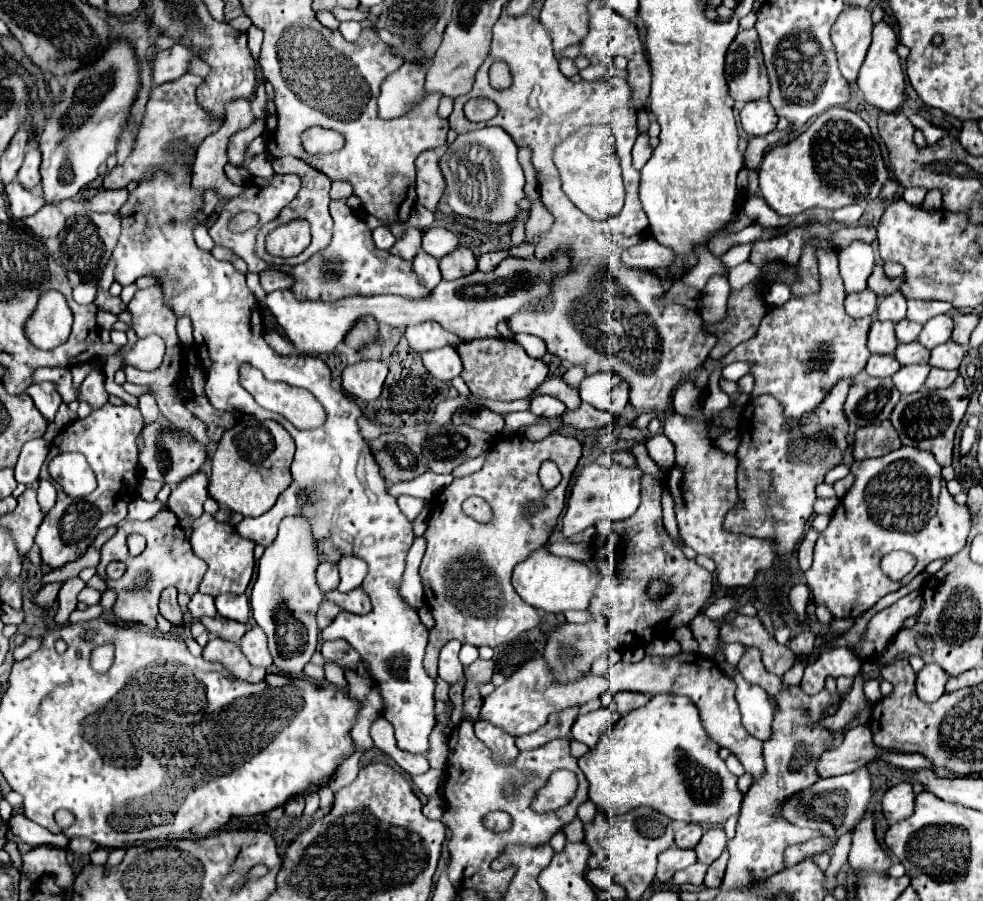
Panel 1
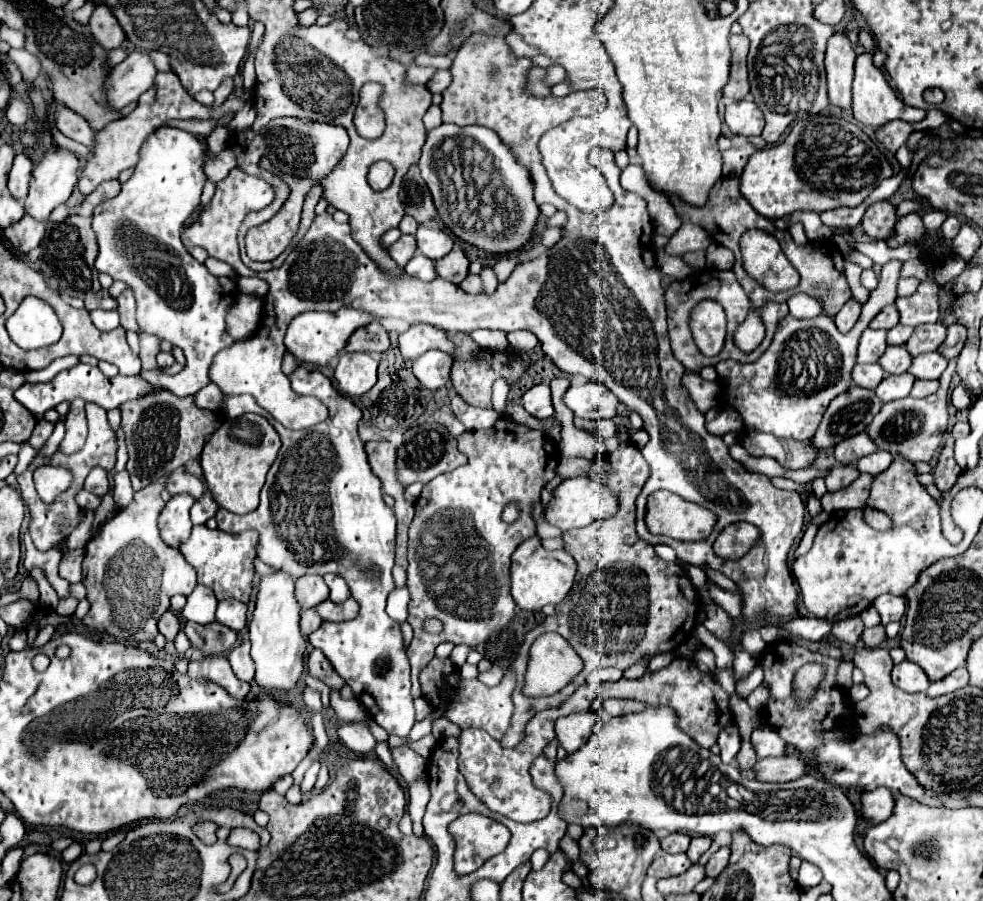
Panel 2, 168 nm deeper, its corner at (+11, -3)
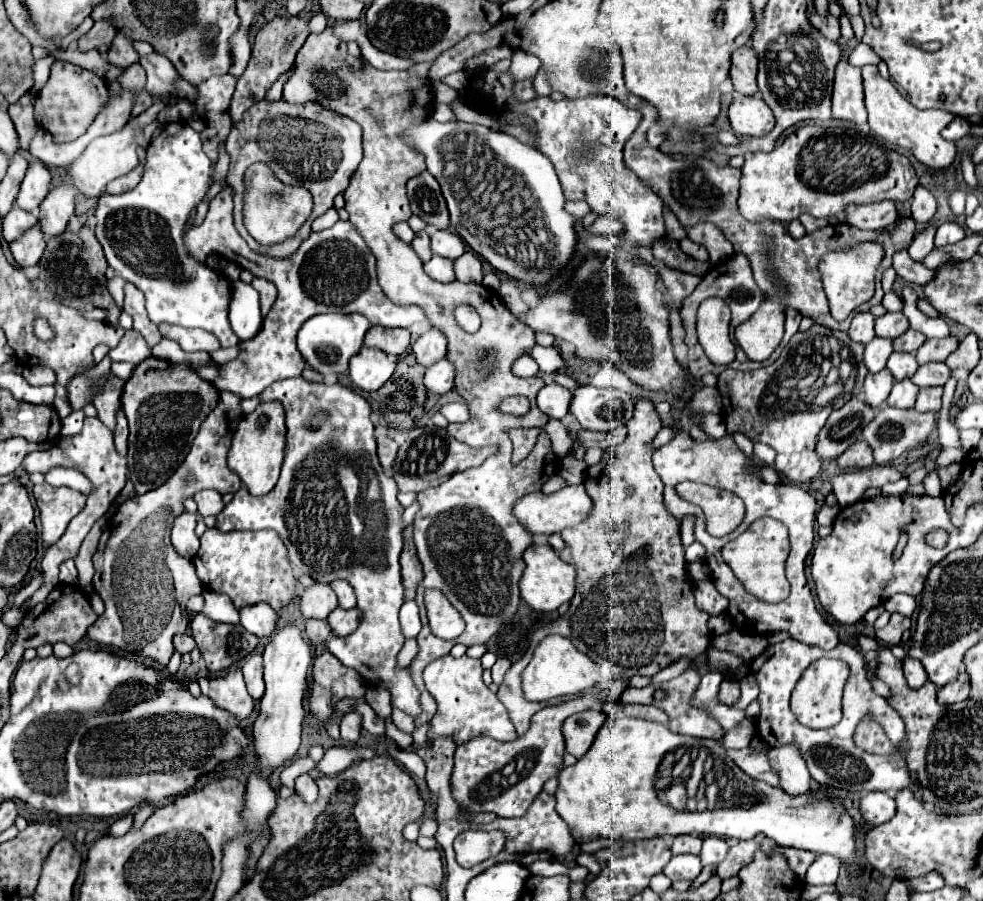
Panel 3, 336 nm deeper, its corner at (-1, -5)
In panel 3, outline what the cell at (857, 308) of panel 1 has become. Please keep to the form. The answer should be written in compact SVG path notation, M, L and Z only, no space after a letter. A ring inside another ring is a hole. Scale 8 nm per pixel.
M867 311L867 313L857 313L851 321L851 327L849 327L849 337L851 341L855 343L861 343L861 345L867 345L873 337L875 337L875 331L873 331L873 323L875 323L875 317Z

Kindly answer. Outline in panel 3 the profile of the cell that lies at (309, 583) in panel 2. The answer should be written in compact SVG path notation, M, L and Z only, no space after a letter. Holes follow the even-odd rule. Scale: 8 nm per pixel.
M315 583L305 589L299 605L305 619L325 619L337 607L337 595L327 583Z

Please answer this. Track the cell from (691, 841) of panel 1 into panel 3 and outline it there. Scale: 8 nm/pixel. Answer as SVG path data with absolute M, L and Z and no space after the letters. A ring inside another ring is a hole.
M679 835L679 837L675 837L675 841L671 845L671 853L673 855L681 855L681 853L699 855L701 845L703 845L703 839L697 835Z

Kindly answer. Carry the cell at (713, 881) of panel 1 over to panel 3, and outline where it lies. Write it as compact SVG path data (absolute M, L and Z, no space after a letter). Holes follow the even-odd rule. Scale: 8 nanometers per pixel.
M757 835L753 839L737 841L735 845L731 845L725 861L719 863L719 867L717 867L717 875L721 879L735 877L741 871L741 867L745 867L745 865L749 865L753 861L753 855L761 849L763 839L765 839L765 835Z

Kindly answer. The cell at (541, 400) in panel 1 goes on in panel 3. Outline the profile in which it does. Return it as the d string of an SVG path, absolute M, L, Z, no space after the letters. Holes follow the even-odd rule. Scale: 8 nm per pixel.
M547 383L539 395L537 395L537 405L543 413L547 413L553 419L563 419L569 411L569 403L571 403L571 391L557 385L557 383Z

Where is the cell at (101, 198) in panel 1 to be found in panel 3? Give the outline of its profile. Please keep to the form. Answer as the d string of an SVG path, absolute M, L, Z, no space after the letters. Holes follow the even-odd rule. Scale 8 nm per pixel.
M139 163L131 173L115 179L113 183L107 185L107 193L125 193L129 189L133 189L139 181L141 181L141 175L143 175L143 165Z

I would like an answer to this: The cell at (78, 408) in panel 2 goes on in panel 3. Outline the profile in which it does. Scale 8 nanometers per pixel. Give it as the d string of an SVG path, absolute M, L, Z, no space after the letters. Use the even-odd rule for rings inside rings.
M85 417L85 425L81 429L81 433L73 435L73 437L63 437L57 445L49 447L47 451L37 451L37 453L31 453L29 457L25 457L23 461L23 469L27 473L47 473L55 467L71 467L71 469L77 469L81 471L93 485L93 491L87 499L87 505L83 507L83 511L79 515L75 515L67 527L67 531L63 533L63 537L53 543L51 547L47 547L47 553L41 561L41 567L43 567L43 573L45 573L45 581L43 585L39 587L39 591L27 601L23 603L23 611L29 611L35 603L41 603L47 599L47 595L51 593L51 589L55 589L59 585L59 565L65 561L65 559L71 559L77 555L77 549L81 547L81 541L85 539L85 535L91 531L93 523L105 515L105 511L111 507L111 503L115 501L115 497L121 493L121 489L125 487L125 473L127 473L127 461L125 457L121 457L117 451L115 451L115 445L113 445L113 433L97 419L97 417Z

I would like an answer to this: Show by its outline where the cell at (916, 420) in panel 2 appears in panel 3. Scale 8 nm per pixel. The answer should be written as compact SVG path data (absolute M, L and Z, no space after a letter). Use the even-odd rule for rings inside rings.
M883 407L877 411L877 417L863 429L863 439L873 449L875 465L889 465L909 449L923 445L933 429L935 429L935 415L923 415L923 413L917 413L915 409L903 411L903 409Z

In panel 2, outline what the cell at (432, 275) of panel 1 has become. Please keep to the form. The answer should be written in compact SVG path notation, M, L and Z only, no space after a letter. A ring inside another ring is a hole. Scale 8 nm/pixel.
M415 253L413 259L405 265L405 273L413 275L413 277L417 277L421 281L433 281L437 277L435 261L431 261L429 257L425 257L421 253Z

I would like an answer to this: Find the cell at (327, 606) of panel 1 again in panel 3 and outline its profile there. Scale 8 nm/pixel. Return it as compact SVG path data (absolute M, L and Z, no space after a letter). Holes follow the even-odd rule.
M307 619L305 621L305 631L307 631L307 639L311 643L323 643L329 635L331 635L331 629L327 625L327 621L319 621L319 619Z

